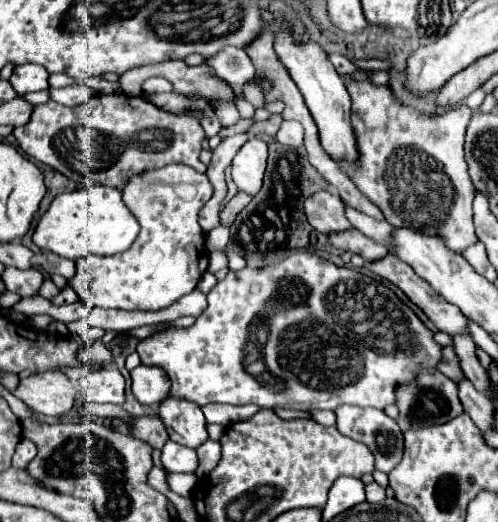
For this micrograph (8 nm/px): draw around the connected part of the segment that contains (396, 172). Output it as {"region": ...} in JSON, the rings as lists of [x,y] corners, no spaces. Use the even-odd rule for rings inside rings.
{"region":[[[342,75],[342,79],[352,97],[352,123],[358,139],[360,159],[354,165],[342,163],[340,167],[362,189],[362,193],[366,193],[380,207],[386,221],[394,227],[406,227],[430,237],[436,235],[444,239],[450,251],[456,253],[462,253],[472,243],[478,243],[472,223],[472,199],[476,189],[468,177],[468,165],[464,161],[464,135],[472,119],[472,109],[468,105],[460,105],[448,109],[444,115],[428,117],[412,107],[398,105],[386,85],[376,87],[370,81],[356,81],[350,75]]]}

